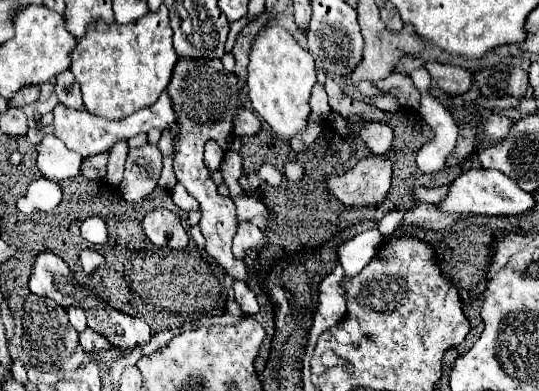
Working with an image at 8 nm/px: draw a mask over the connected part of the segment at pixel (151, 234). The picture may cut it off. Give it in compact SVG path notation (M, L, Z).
M165 208L149 212L143 220L143 228L145 228L147 238L157 248L173 248L173 250L187 248L189 236L181 226L179 216Z

